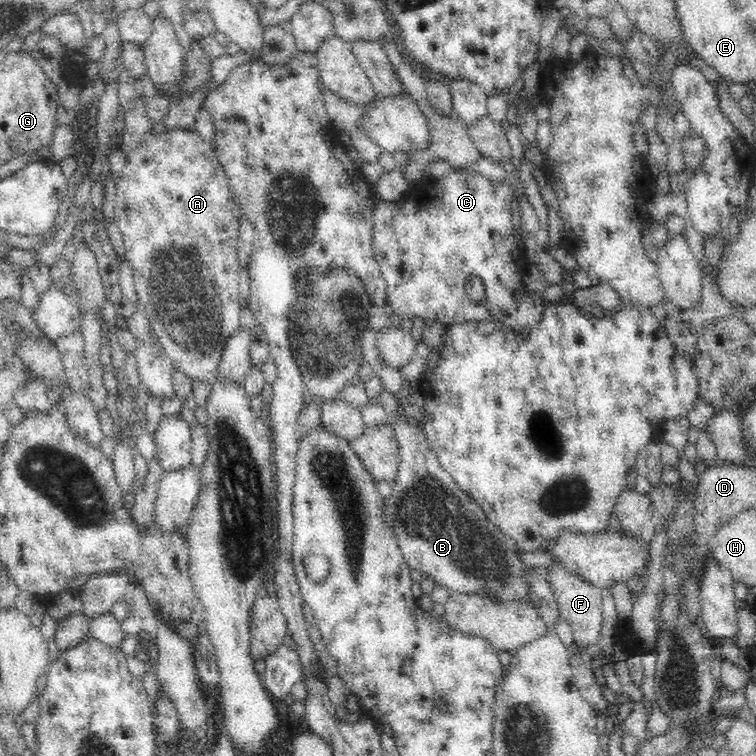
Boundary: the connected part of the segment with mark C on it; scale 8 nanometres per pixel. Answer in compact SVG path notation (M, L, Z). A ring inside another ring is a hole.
M452 169L448 174L436 180L436 186L434 186L434 202L406 202L400 201L400 203L377 201L376 209L373 212L373 236L374 236L374 255L376 255L376 261L380 263L380 269L382 270L382 277L386 281L388 286L388 305L392 307L394 313L400 317L400 319L414 319L420 317L426 324L440 323L445 327L452 326L454 323L470 323L475 321L498 319L502 320L502 323L506 323L506 327L510 328L528 328L538 320L542 315L543 308L547 304L546 300L543 300L538 292L529 292L526 290L526 286L523 282L523 277L527 270L524 269L526 262L524 262L524 256L522 256L522 250L520 250L520 242L518 242L517 233L519 226L517 225L517 218L513 209L512 192L508 185L504 183L496 183L491 181L486 175L465 169ZM473 277L480 277L484 283L486 283L486 291L488 296L481 302L482 304L475 304L474 301L470 301L466 295L466 282L467 279Z

